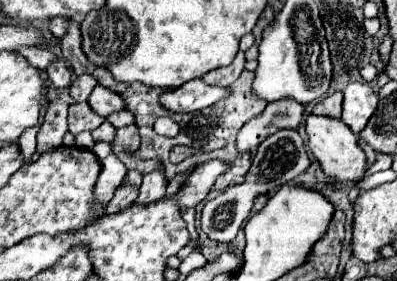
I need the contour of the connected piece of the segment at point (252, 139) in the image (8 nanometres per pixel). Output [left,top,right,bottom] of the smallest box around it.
[236,97,304,155]

